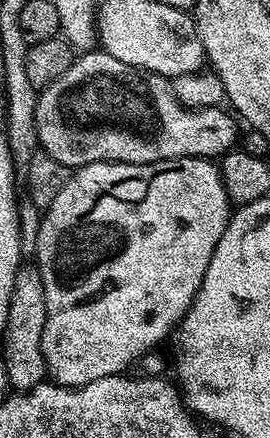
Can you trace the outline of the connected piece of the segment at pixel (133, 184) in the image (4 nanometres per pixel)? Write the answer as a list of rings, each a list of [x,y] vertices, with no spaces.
[[[180,157],[155,163],[89,163],[77,168],[64,185],[64,189],[56,193],[56,201],[52,201],[52,205],[45,208],[38,225],[36,266],[44,281],[46,298],[42,352],[47,376],[62,387],[82,387],[86,383],[100,381],[100,377],[123,374],[127,369],[133,368],[138,358],[146,351],[155,350],[159,346],[158,342],[170,330],[171,334],[186,316],[186,311],[192,305],[204,281],[204,273],[212,261],[212,253],[228,225],[231,214],[232,204],[226,195],[226,186],[222,180],[219,164],[214,159]]]

